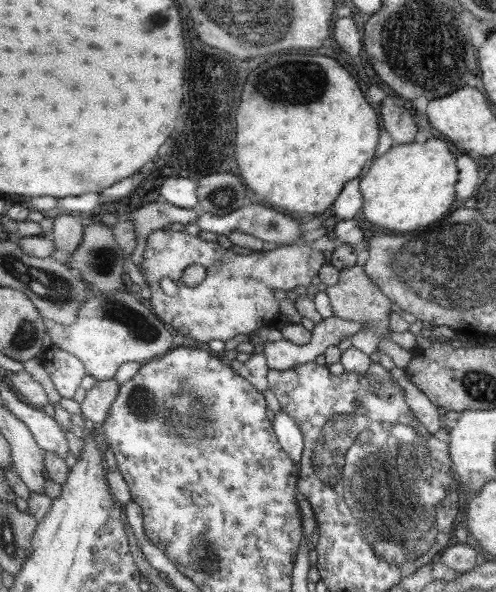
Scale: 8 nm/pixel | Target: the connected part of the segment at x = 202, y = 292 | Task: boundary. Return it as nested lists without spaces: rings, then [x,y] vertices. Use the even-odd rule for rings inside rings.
[[[165,227],[162,230],[150,232],[147,248],[143,255],[143,262],[138,267],[150,286],[151,298],[147,302],[150,309],[166,324],[174,327],[180,335],[184,334],[195,340],[195,345],[210,340],[230,340],[238,334],[251,334],[262,326],[276,327],[276,320],[280,314],[279,301],[274,297],[275,290],[294,290],[298,286],[312,289],[312,278],[319,275],[327,265],[328,258],[324,254],[307,246],[306,242],[280,245],[272,251],[254,252],[248,256],[234,254],[231,249],[224,249],[216,241],[207,242],[192,236],[186,231],[172,231]],[[192,265],[202,265],[206,269],[206,279],[196,288],[186,286],[181,279],[185,270]],[[170,278],[176,282],[178,293],[174,296],[158,294],[158,280]]]

